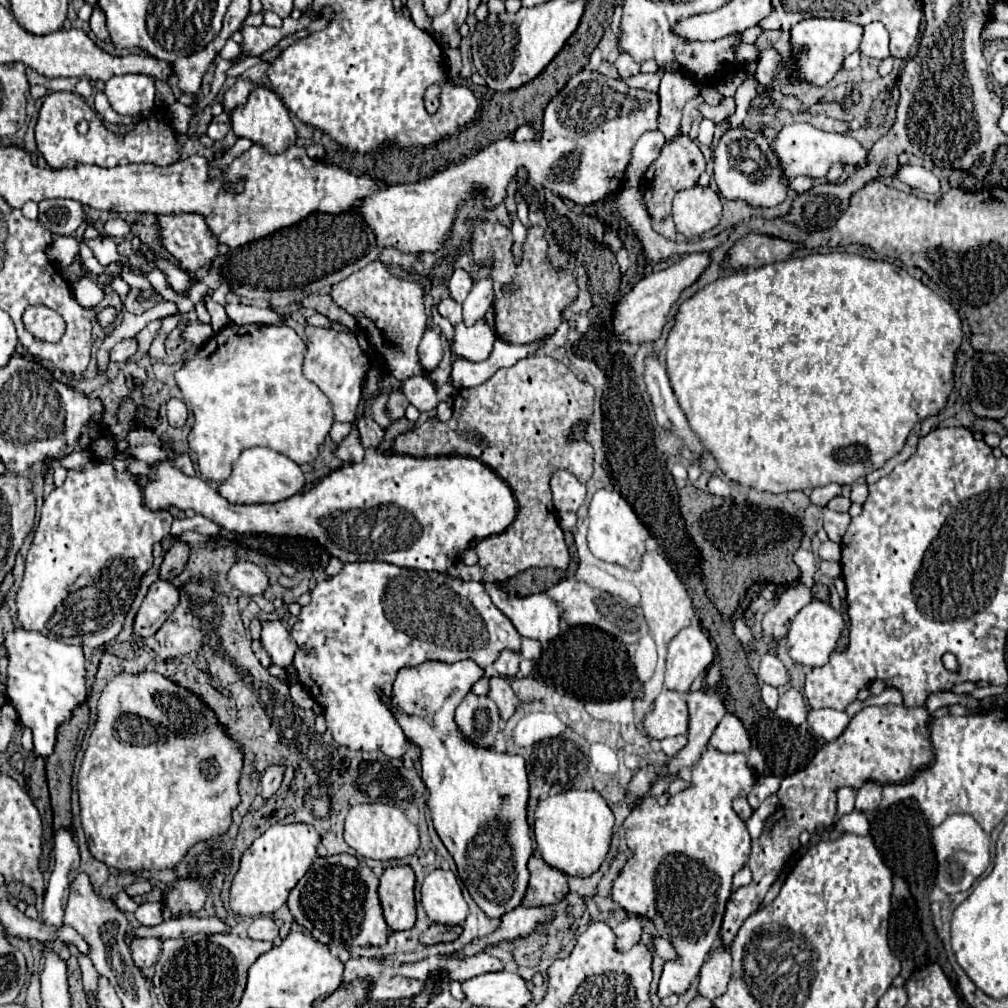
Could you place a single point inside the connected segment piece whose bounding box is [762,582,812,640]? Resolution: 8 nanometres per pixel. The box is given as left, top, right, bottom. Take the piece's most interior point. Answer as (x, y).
(776, 623)

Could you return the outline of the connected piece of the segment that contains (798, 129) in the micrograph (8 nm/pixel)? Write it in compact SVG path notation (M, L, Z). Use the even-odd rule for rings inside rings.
M804 122L784 126L772 140L772 150L780 160L782 174L788 178L792 176L826 178L828 168L836 160L840 160L842 164L852 164L852 166L860 166L866 162L866 150L860 146L860 142L856 142L848 134L830 134L830 132L814 128L812 124L804 124Z

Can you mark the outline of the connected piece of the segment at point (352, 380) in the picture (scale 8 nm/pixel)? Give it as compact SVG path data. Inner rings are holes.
M332 322L330 326L308 326L304 328L306 334L306 356L304 356L304 376L314 382L330 400L334 410L334 420L338 422L354 422L358 414L358 404L362 398L362 384L370 370L368 356L358 344L354 332L350 332L344 324Z

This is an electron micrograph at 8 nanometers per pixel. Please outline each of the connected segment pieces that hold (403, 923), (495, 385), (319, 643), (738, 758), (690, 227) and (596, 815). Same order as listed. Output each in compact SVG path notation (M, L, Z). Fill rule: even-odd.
M410 866L386 868L380 876L380 902L386 924L392 930L410 930L416 920L414 902L414 870Z
M532 356L526 360L518 360L510 368L498 370L490 380L464 388L454 398L452 418L448 422L440 422L438 418L430 418L420 426L412 426L408 432L400 434L392 442L392 452L410 454L410 456L442 456L442 454L460 454L468 458L476 458L496 472L512 490L518 502L518 514L514 522L502 532L480 540L474 546L478 554L478 566L484 570L484 582L502 582L510 576L524 572L532 566L556 566L566 570L570 562L568 546L564 542L564 530L558 526L556 508L552 502L550 478L558 470L568 470L582 484L586 484L592 476L592 446L586 440L572 440L572 430L576 424L588 424L592 416L592 400L594 388L588 382L582 382L570 372L564 364L548 356Z
M350 562L350 564L344 564L344 568L336 576L318 582L316 588L310 592L310 596L312 596L310 604L302 606L302 610L298 614L298 620L296 620L296 624L292 628L292 636L294 636L294 640L298 640L298 644L302 648L306 646L312 652L298 652L298 656L294 658L294 668L298 672L298 680L308 688L312 698L322 706L328 730L332 732L332 738L338 744L348 746L350 750L382 750L390 758L400 758L410 748L410 740L406 738L404 730L398 726L392 710L388 706L384 706L384 702L380 700L380 690L386 692L388 696L392 696L392 684L396 680L398 670L408 668L408 666L420 666L420 664L430 662L430 660L452 664L452 662L466 660L466 658L472 658L474 662L478 662L478 666L486 668L486 666L492 666L496 662L496 658L498 658L498 654L502 650L512 650L512 652L520 654L520 638L522 636L518 634L514 624L492 604L490 596L482 588L482 582L464 582L460 578L454 578L454 576L448 576L448 574L440 574L440 572L424 572L424 570L398 568L398 566L388 564L388 562ZM368 690L370 690L370 728L368 728ZM354 708L358 708L360 714L354 714Z
M708 748L702 754L702 760L692 768L690 786L668 800L666 806L658 806L656 798L648 796L632 814L624 820L626 842L632 850L626 866L612 886L612 900L618 902L628 914L646 916L658 930L662 938L670 938L678 958L664 962L658 996L682 994L696 980L700 966L704 964L714 942L720 938L722 916L726 902L732 894L732 876L748 864L750 856L750 834L744 820L734 812L732 802L740 796L746 796L756 782L754 770L748 768L746 754L724 754L716 748Z
M702 186L680 190L672 204L672 218L678 232L682 232L686 238L708 232L722 218L722 204L718 192Z
M566 790L538 800L534 810L534 840L542 858L568 876L586 878L600 868L610 848L612 826L612 810L596 790Z

